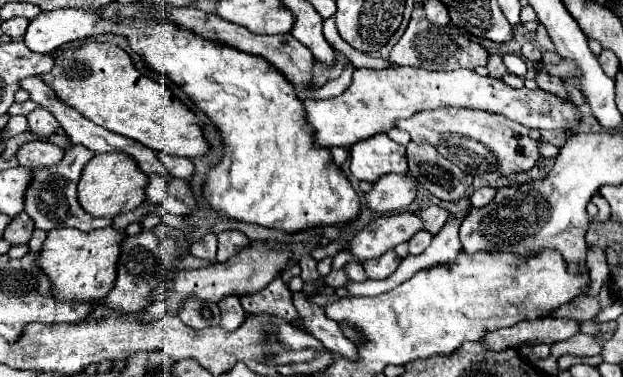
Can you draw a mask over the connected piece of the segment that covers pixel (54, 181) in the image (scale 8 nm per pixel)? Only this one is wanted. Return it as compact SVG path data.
M72 144L70 149L65 151L64 158L62 158L60 164L50 166L50 168L32 170L34 178L32 178L32 184L28 186L28 192L26 192L26 208L24 208L24 212L34 220L36 228L48 232L48 230L64 226L64 228L78 228L82 232L90 232L90 230L112 226L110 218L94 218L94 216L90 216L86 210L82 210L82 206L76 200L76 186L78 186L80 174L82 174L84 166L88 164L88 160L92 156L94 156L94 152L82 148L80 144Z

